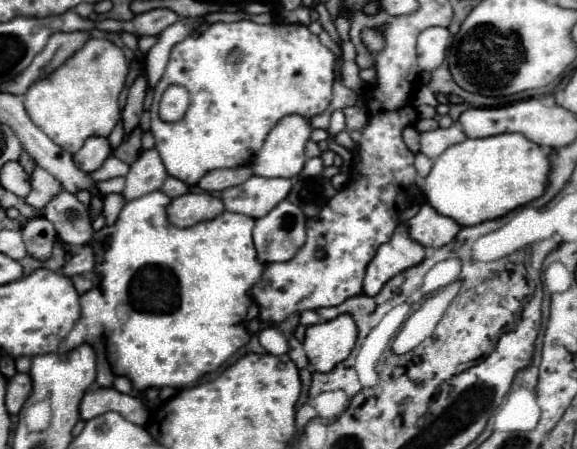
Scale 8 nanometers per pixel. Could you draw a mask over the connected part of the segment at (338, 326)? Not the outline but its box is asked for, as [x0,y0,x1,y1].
[304,315,356,373]

